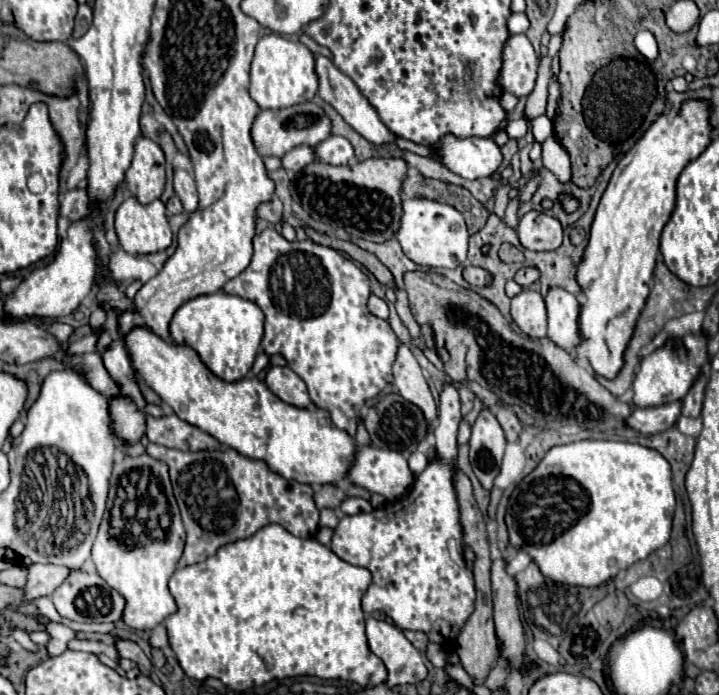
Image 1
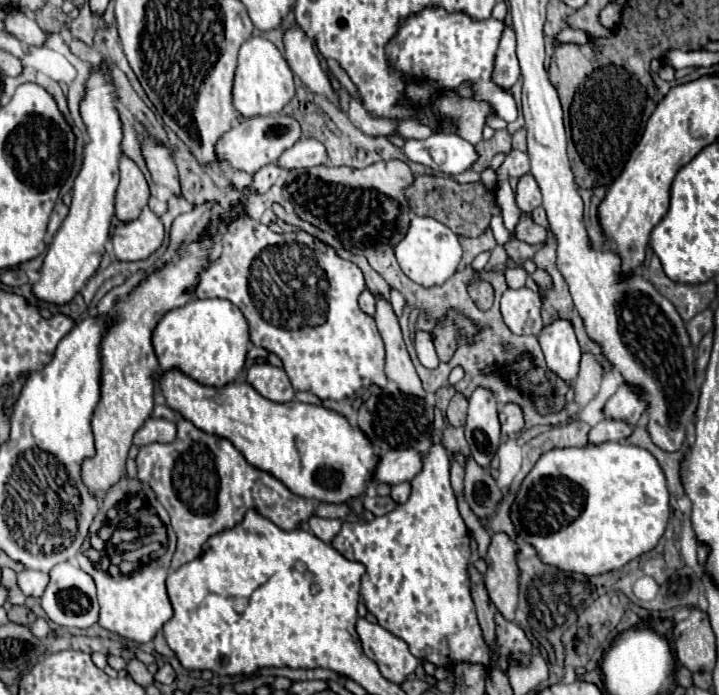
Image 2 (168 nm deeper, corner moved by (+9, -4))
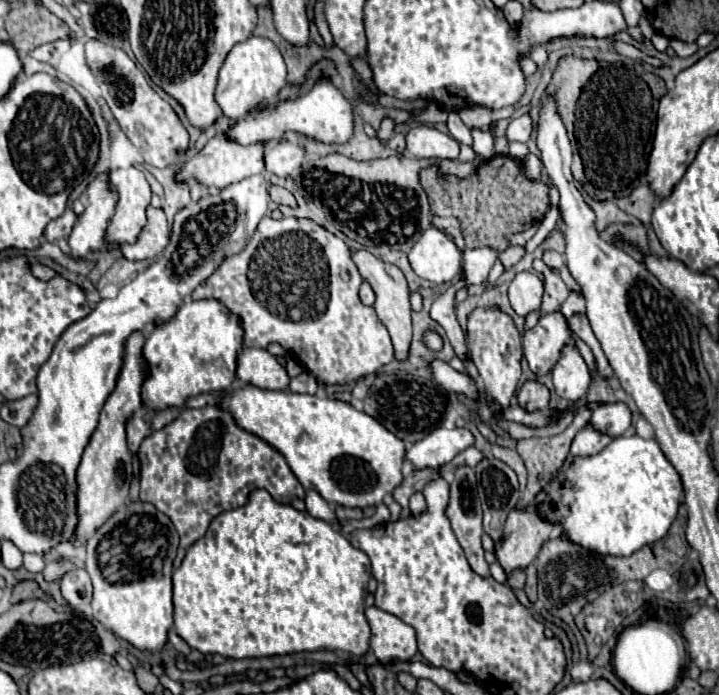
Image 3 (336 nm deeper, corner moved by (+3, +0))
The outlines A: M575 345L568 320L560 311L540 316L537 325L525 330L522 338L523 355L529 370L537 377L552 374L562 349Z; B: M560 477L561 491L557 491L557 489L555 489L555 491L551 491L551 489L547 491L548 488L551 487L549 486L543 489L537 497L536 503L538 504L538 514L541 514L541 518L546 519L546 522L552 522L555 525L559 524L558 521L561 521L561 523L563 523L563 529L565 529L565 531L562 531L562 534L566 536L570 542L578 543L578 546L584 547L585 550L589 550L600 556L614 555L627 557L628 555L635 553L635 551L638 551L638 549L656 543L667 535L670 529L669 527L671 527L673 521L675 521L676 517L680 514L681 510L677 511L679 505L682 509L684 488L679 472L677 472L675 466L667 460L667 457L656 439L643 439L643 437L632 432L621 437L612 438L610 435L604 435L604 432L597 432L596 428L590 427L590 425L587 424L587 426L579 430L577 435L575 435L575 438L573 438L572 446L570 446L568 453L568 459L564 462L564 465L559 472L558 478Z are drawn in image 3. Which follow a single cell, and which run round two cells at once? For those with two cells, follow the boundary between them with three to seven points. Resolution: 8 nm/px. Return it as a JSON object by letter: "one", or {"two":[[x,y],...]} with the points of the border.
{"A":"one","B":{"two":[[612,438],[594,454],[577,455],[568,459]]}}

